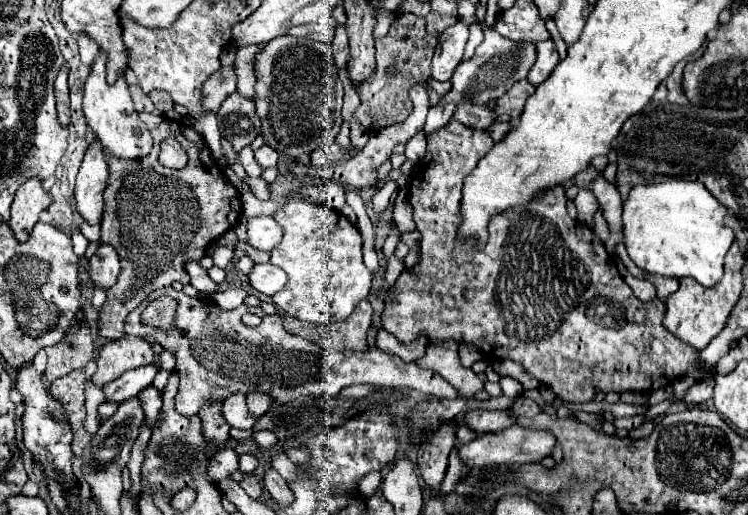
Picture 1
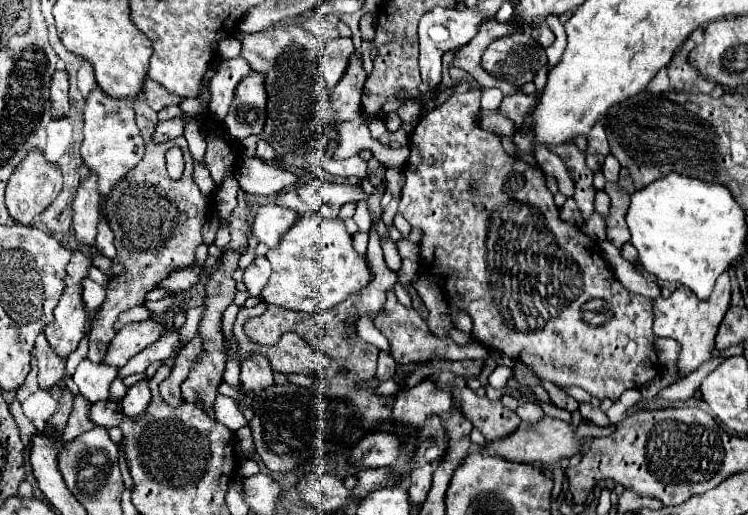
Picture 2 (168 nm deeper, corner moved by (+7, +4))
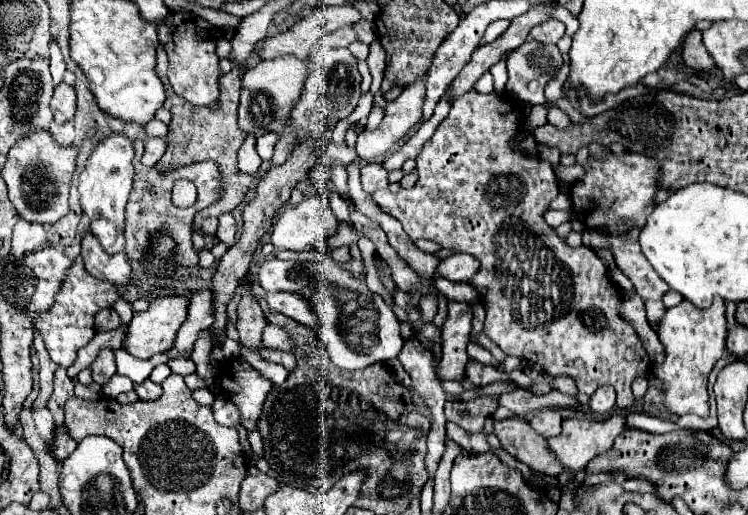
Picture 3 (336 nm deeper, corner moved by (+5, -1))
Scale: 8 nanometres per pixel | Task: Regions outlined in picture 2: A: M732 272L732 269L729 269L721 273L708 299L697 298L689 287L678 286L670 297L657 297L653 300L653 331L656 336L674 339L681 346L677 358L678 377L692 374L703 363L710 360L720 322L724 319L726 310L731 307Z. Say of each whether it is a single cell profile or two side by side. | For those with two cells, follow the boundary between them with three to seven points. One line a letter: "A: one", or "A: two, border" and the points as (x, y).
A: one

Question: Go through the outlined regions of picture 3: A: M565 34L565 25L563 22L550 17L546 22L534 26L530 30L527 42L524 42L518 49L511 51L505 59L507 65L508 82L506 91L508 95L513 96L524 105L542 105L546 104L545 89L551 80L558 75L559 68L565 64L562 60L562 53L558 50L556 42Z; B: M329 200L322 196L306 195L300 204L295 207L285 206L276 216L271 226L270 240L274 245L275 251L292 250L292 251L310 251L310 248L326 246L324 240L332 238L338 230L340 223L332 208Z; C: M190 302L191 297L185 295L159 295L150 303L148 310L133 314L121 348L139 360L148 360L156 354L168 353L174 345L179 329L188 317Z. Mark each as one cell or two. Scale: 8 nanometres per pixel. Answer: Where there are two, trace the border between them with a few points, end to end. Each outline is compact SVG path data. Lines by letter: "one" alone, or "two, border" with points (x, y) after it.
A: two, border (529, 38), (543, 43), (550, 42), (555, 44)
B: one
C: one

